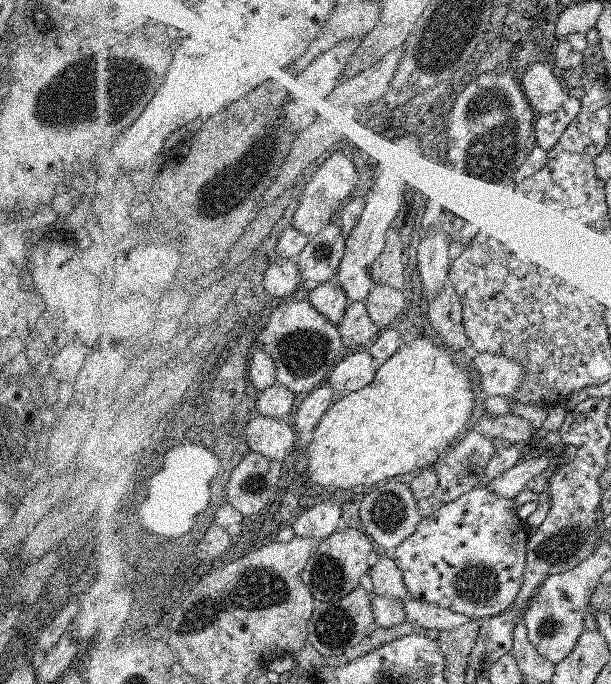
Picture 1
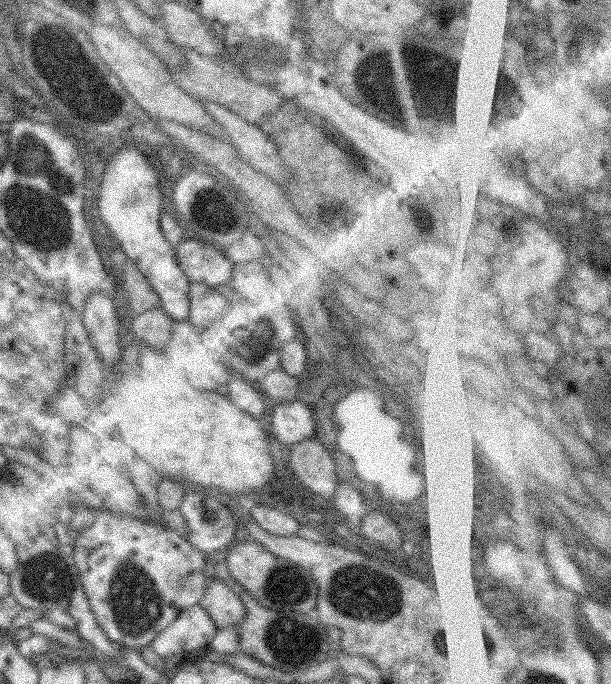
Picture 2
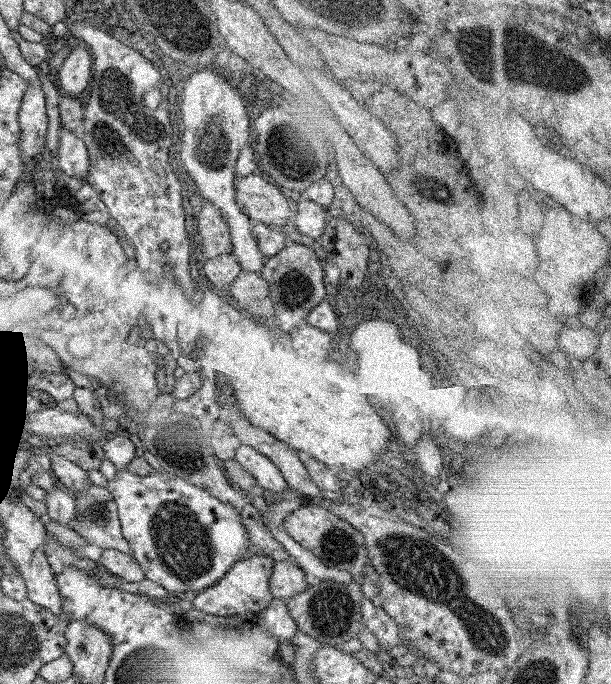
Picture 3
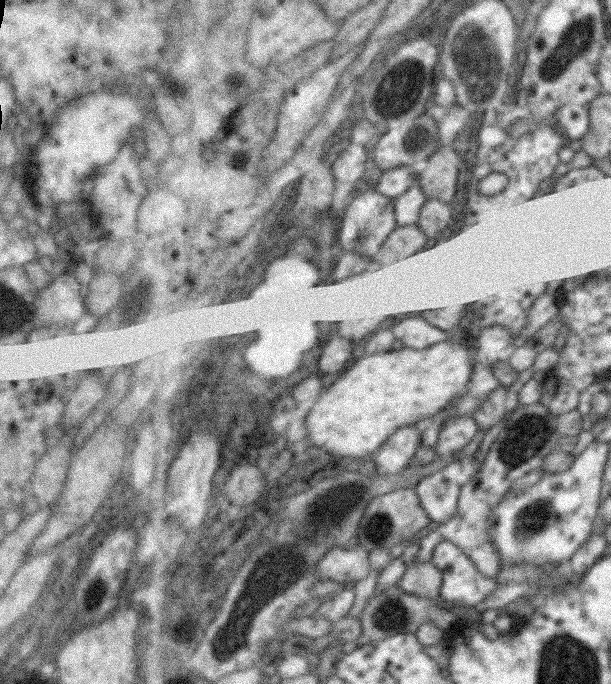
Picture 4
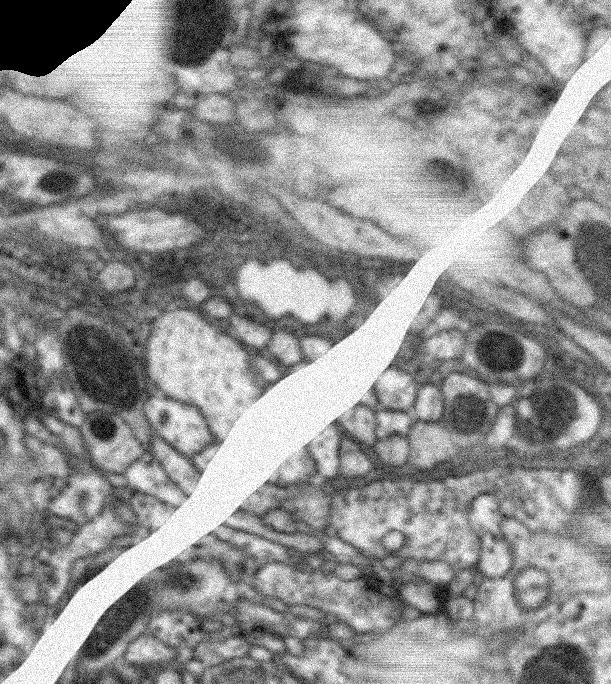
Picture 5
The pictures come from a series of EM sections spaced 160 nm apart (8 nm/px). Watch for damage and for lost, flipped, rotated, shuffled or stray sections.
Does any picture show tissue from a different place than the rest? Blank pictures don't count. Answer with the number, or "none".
none

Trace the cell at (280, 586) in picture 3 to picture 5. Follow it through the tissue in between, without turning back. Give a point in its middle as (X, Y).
(55, 470)

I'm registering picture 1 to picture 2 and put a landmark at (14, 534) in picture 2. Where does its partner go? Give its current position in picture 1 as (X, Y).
(594, 497)

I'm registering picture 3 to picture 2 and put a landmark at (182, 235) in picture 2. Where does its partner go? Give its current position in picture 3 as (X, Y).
(257, 181)

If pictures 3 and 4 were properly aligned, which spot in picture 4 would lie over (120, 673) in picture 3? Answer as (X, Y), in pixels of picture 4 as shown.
(594, 660)

